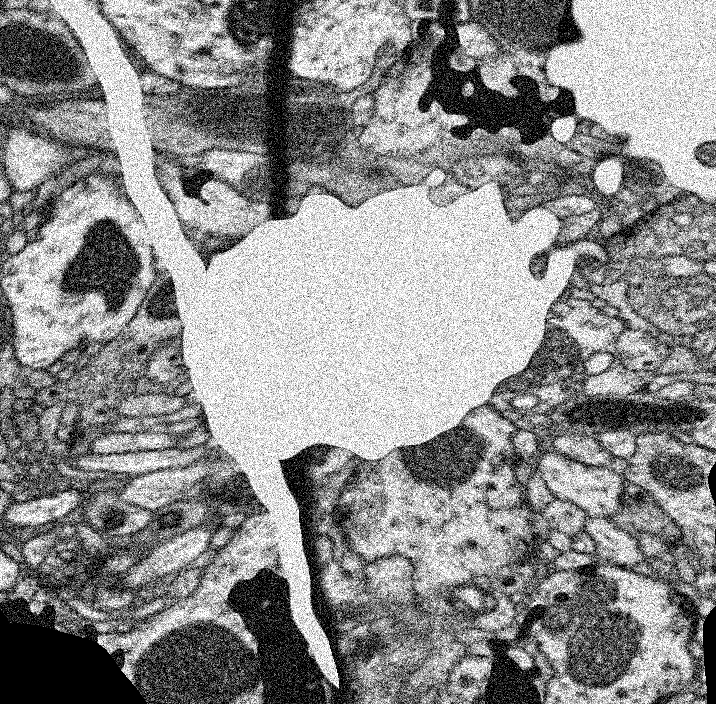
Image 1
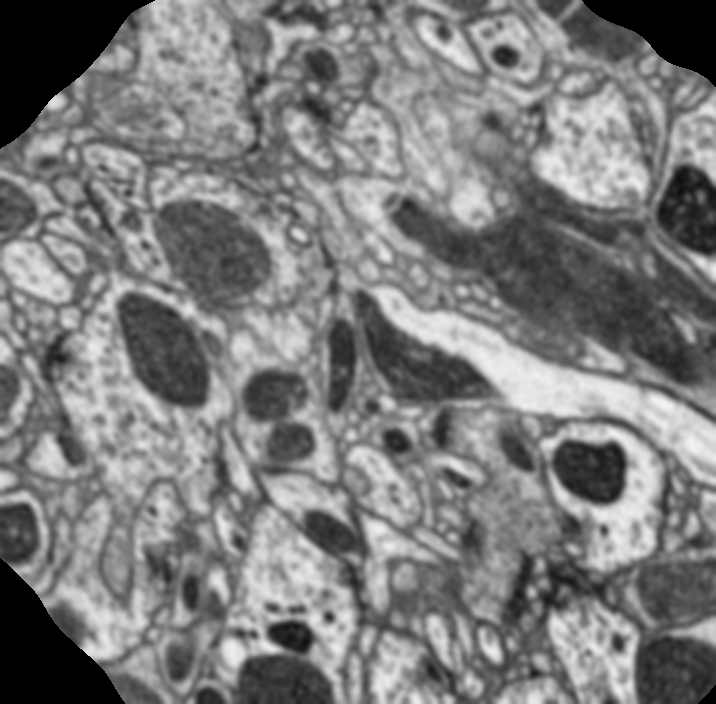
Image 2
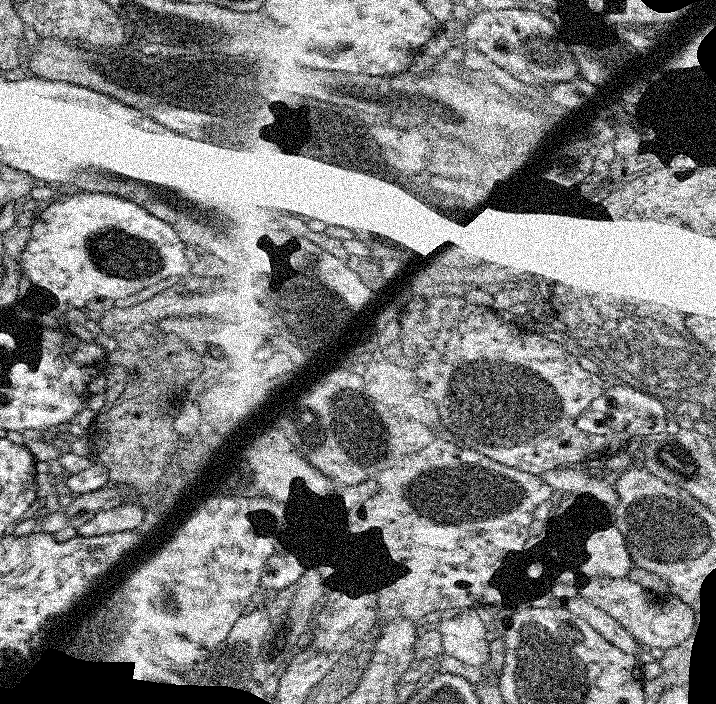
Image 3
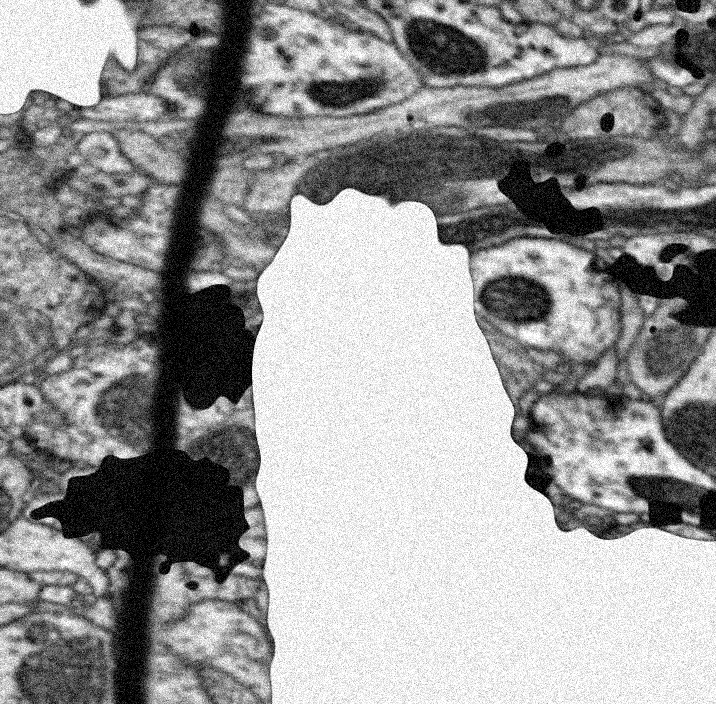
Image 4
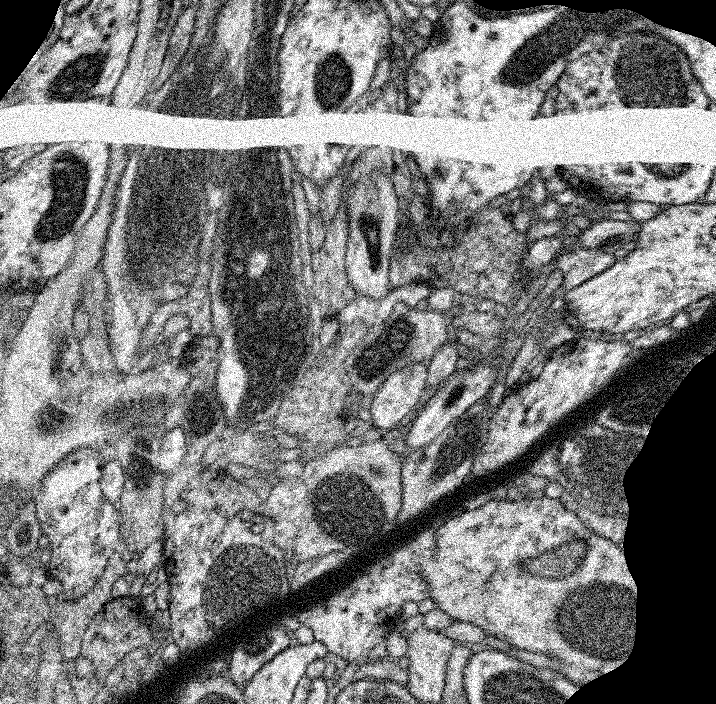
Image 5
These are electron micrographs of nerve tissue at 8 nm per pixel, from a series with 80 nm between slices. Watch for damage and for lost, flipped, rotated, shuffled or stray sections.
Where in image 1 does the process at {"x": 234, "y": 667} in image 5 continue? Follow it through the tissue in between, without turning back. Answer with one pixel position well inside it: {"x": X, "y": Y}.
{"x": 586, "y": 451}

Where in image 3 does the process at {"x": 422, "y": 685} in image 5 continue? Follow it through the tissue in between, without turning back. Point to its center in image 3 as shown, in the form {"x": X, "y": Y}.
{"x": 463, "y": 635}

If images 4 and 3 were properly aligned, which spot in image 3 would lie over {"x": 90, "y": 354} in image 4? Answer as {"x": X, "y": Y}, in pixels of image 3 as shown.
{"x": 563, "y": 353}

